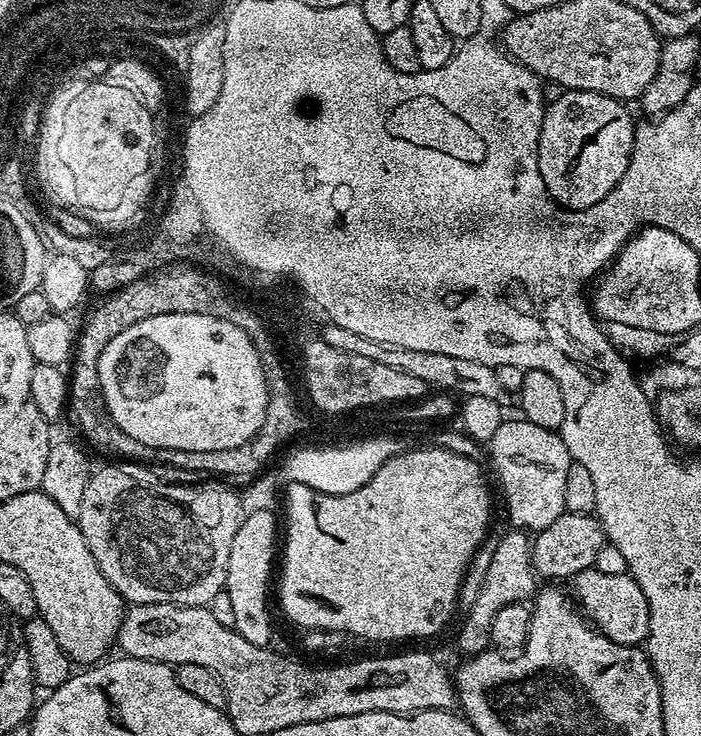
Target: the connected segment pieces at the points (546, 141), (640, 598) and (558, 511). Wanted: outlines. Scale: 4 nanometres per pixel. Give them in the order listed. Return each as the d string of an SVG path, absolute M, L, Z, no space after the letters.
M564 90L557 101L549 103L544 110L540 137L538 138L538 170L542 174L542 182L552 199L564 208L586 210L594 206L594 202L602 202L614 186L626 174L626 166L630 166L630 154L636 141L637 121L628 113L629 105L622 100L615 100L606 94L593 92L570 92Z
M595 566L582 570L571 577L570 595L578 605L589 624L596 628L610 642L640 646L648 639L650 630L650 606L646 602L646 594L642 594L642 586L634 582L627 572L622 574L602 574Z
M523 418L515 419L505 419L490 441L492 464L504 487L504 504L508 507L508 520L512 523L509 525L535 534L565 512L566 470L570 470L574 461L559 432L542 430L542 426L534 426L534 422Z

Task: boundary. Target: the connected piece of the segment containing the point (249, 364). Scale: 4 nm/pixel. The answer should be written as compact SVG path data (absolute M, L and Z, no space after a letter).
M168 313L154 317L148 316L133 324L130 329L122 330L122 334L110 341L106 350L102 350L102 354L98 358L98 382L102 386L102 398L106 402L106 410L110 414L110 418L114 418L117 426L126 430L126 434L130 434L130 438L134 438L138 442L146 442L146 446L155 448L186 450L187 452L230 450L234 446L242 446L247 440L252 439L264 424L267 414L268 382L250 335L246 334L241 326L236 326L223 318L210 317L209 314Z

